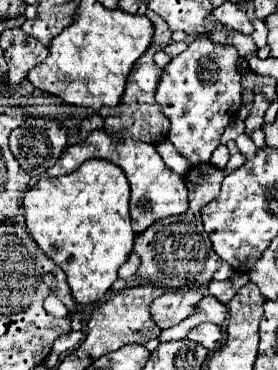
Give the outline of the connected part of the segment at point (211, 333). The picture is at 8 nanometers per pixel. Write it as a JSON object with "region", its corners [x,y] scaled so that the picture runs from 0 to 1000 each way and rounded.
{"region":[[[719,873],[719,878],[705,878],[705,884],[676,900],[676,916],[719,927],[727,938],[741,938],[741,943],[755,943],[755,949],[770,949],[770,943],[784,943],[784,932],[791,932],[799,895],[791,895],[784,878]]]}

